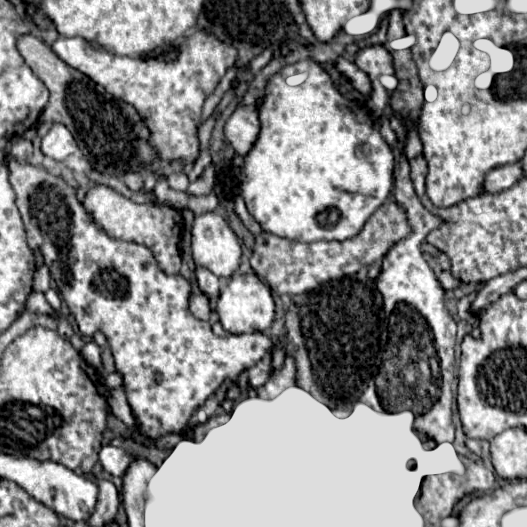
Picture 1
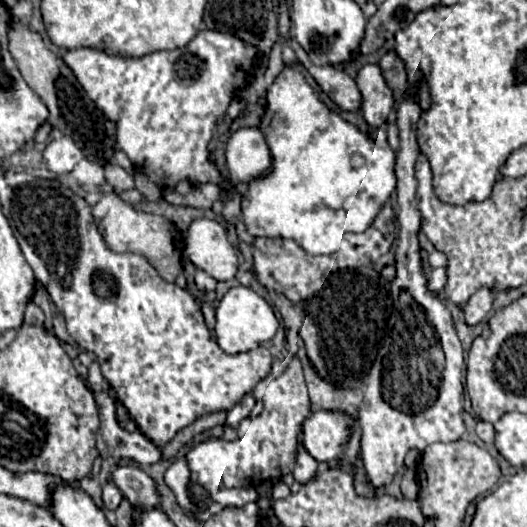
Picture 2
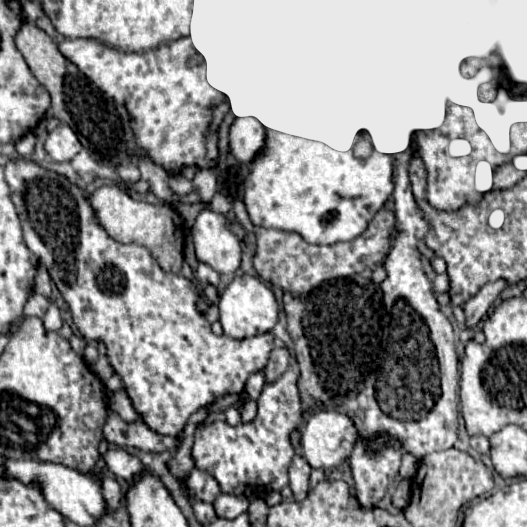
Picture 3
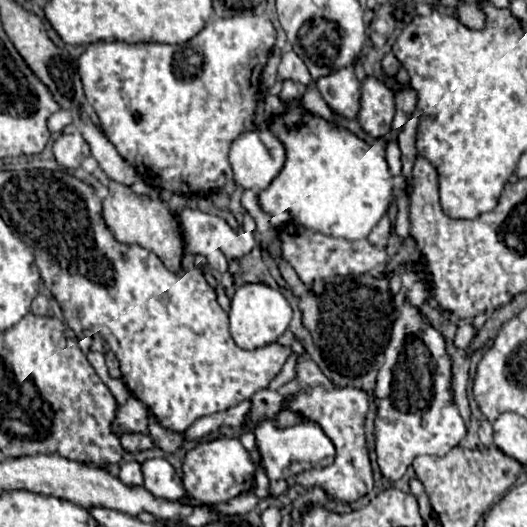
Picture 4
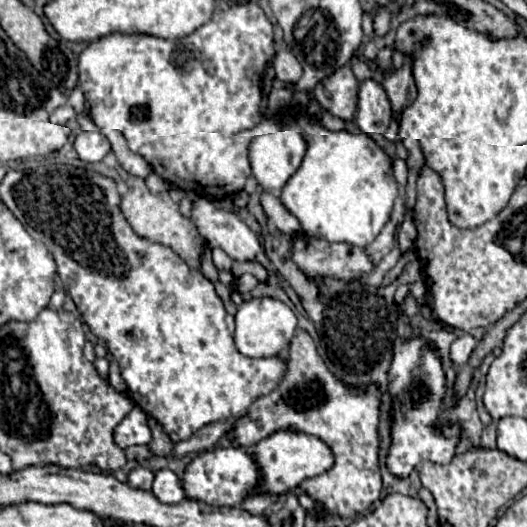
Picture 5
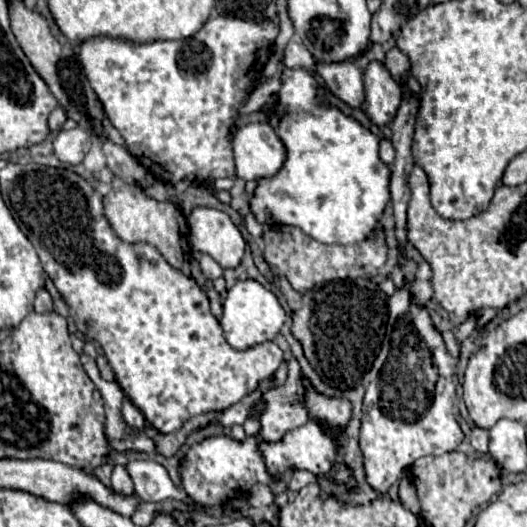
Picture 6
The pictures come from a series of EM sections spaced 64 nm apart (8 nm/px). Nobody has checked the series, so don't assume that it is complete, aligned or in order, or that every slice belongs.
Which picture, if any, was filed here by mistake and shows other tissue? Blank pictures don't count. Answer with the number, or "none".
none

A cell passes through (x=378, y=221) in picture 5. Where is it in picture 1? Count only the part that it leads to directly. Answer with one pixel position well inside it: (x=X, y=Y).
(x=318, y=172)

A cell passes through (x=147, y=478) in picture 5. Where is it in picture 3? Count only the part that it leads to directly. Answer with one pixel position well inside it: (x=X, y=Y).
(x=113, y=493)

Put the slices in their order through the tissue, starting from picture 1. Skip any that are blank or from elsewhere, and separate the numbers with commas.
1, 3, 2, 6, 4, 5

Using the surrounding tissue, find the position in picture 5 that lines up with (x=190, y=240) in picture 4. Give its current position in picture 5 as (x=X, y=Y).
(x=206, y=236)

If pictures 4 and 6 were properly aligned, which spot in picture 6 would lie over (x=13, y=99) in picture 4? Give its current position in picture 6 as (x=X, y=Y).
(x=19, y=94)

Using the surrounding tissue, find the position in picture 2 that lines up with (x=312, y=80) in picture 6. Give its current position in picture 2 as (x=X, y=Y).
(x=307, y=90)

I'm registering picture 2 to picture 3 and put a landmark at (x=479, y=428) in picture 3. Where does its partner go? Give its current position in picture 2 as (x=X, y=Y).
(x=484, y=418)

